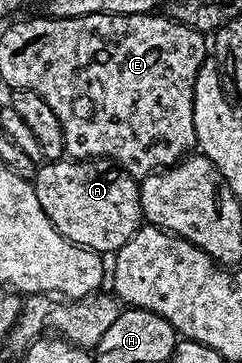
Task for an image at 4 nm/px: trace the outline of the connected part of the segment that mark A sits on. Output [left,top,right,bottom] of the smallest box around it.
[31,160,143,253]

